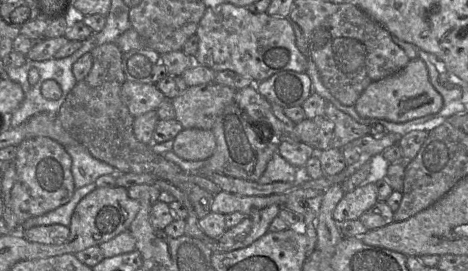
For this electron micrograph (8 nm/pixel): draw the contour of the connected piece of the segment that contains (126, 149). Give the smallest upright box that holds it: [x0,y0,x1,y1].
[56,42,214,219]

